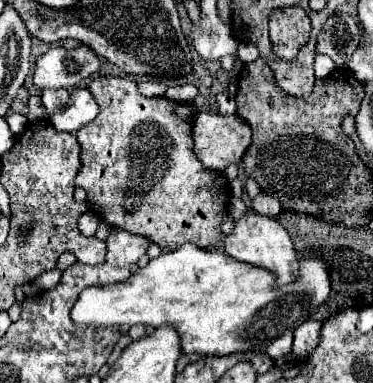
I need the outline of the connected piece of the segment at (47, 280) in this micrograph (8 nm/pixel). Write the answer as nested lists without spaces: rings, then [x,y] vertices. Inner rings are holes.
[[[50,270],[50,272],[44,272],[40,278],[36,278],[32,284],[36,286],[36,288],[42,288],[42,290],[48,290],[48,288],[52,288],[52,286],[56,286],[58,284],[58,280],[60,280],[60,276],[62,276],[62,272],[60,270]]]

